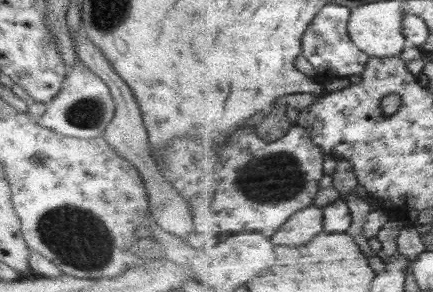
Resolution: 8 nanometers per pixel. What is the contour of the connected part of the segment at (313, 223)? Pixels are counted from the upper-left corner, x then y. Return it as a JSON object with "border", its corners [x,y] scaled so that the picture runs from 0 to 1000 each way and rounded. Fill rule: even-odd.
{"border":[[[714,705],[670,743],[670,753],[626,815],[651,842],[702,842],[751,788],[751,733],[744,709]]]}

